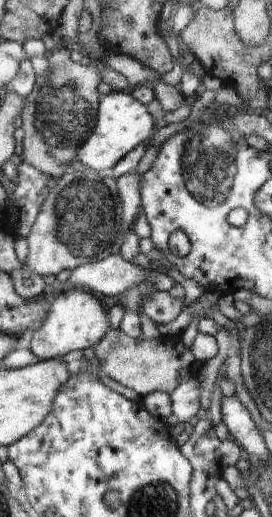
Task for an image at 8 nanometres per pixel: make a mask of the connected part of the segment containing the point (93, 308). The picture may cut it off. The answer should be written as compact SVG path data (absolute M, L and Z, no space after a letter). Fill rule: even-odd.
M71 288L69 291L52 296L53 303L42 327L35 329L34 336L29 341L29 350L41 360L61 360L69 351L79 351L95 345L105 337L109 329L107 321L107 307L101 305L91 291L80 288Z

